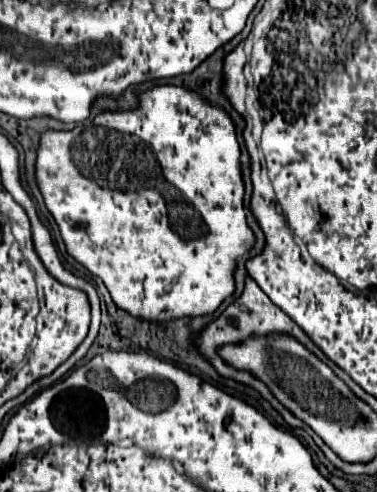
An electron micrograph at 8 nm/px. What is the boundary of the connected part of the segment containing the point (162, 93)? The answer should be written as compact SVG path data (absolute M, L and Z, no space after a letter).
M174 85L154 87L142 97L142 107L136 111L106 111L100 113L92 125L106 129L106 139L102 139L102 147L86 147L86 141L80 141L78 133L72 131L46 131L38 145L38 159L36 159L36 179L40 185L42 195L46 197L46 207L56 219L62 239L66 243L66 251L82 263L92 275L98 275L104 285L108 287L114 303L128 311L134 317L142 317L148 321L166 321L166 319L180 319L188 315L206 315L214 313L218 305L234 293L234 267L236 259L242 257L254 245L254 233L250 231L246 217L244 217L244 183L240 173L240 145L236 139L236 127L232 119L220 109L210 107L198 93L186 91Z

